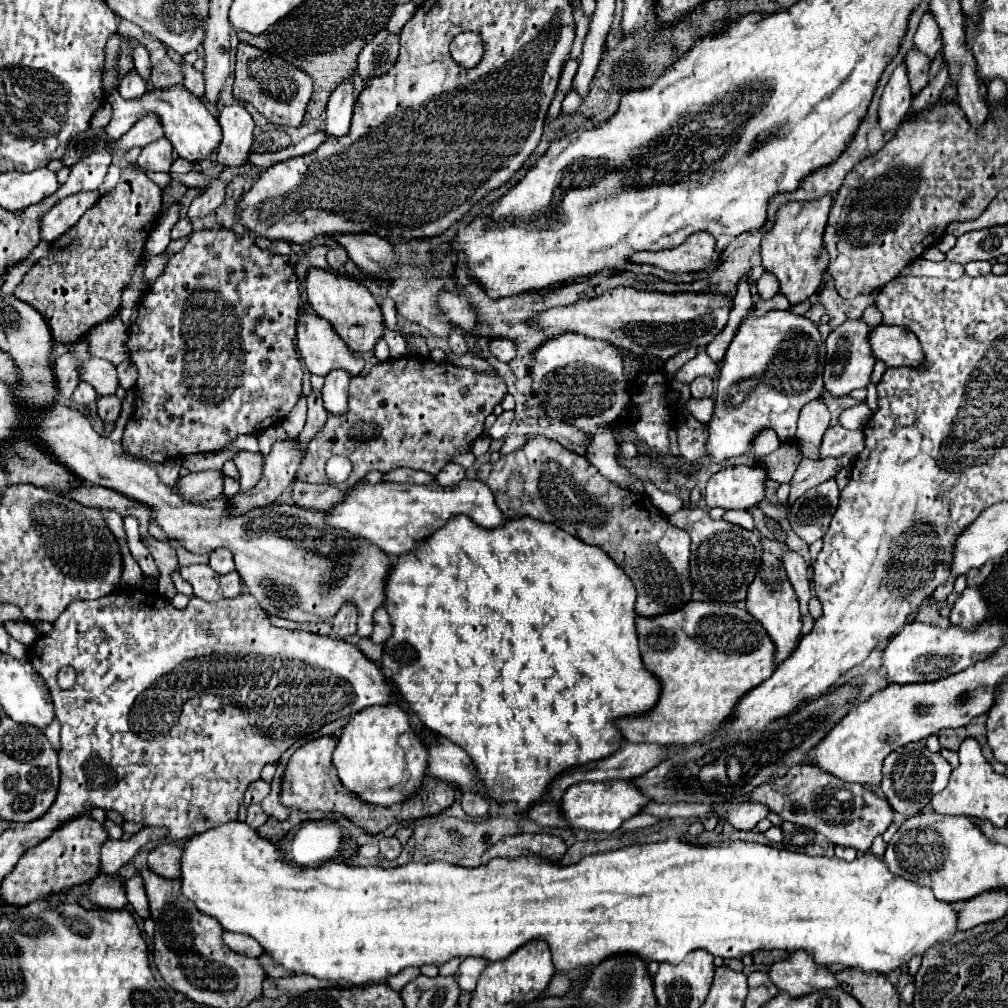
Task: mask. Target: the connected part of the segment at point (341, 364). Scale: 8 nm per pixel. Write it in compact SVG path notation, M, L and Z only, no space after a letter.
M300 310L298 314L298 322L296 322L296 336L298 336L298 350L308 366L308 370L312 374L320 374L326 376L330 370L334 368L344 368L348 370L352 376L360 374L364 368L362 360L356 360L350 352L350 348L344 344L344 340L336 334L336 330L332 328L332 324L328 324L328 320L316 316L316 312L308 312L308 310Z

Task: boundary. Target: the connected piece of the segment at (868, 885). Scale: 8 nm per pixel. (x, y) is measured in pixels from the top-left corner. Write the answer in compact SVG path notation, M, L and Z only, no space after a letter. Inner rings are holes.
M230 820L224 822L216 828L210 828L208 832L190 836L184 846L182 846L182 858L180 858L180 894L186 900L192 900L200 912L206 916L216 918L224 930L248 934L258 944L264 948L266 954L272 956L278 964L282 964L286 970L294 974L310 974L314 978L322 980L332 980L332 982L348 982L348 986L364 986L364 984L374 984L374 982L386 982L390 976L398 974L400 970L408 966L424 966L424 964L438 964L442 966L454 956L468 958L468 956L480 956L486 958L488 962L504 960L508 958L514 950L524 946L532 938L542 938L548 942L552 960L556 970L560 972L570 972L582 966L594 966L602 962L604 958L612 954L622 954L622 952L632 952L646 962L672 962L678 964L684 960L684 956L692 950L708 950L714 956L722 958L742 958L746 954L754 954L756 950L806 950L812 954L816 964L834 964L840 962L846 968L856 968L864 974L884 974L888 976L890 972L898 970L904 962L910 962L916 954L922 956L928 948L934 948L936 944L942 944L948 940L948 936L954 936L958 932L956 920L958 912L952 908L952 904L944 904L932 896L932 890L928 886L920 886L916 882L910 882L902 876L892 874L882 858L874 854L864 854L858 856L852 862L840 860L840 858L824 858L824 856L808 856L808 854L798 854L790 850L778 850L768 844L758 844L758 842L740 842L740 840L722 840L712 846L694 846L676 838L670 838L666 842L656 842L656 844L644 844L644 846L628 846L620 850L612 850L606 854L596 854L596 856L586 856L578 864L572 866L556 866L552 862L540 860L538 856L528 856L528 858L516 858L516 860L504 860L496 858L490 860L484 866L478 868L462 868L462 866L452 866L448 862L430 862L430 864L404 864L398 868L378 868L378 866L346 866L342 862L324 862L316 868L304 868L304 866L292 866L282 858L282 852L278 846L272 842L260 838L256 830L252 830L246 822L242 820Z

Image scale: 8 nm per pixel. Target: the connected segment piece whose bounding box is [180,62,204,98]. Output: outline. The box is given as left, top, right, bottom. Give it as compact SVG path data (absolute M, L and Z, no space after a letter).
M180 62L180 68L182 68L182 74L184 74L184 86L196 94L198 98L204 96L204 80L202 80L202 74L196 72L194 68L190 68L190 64L186 62Z

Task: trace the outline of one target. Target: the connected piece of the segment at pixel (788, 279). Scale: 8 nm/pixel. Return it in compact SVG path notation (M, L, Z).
M828 194L816 200L808 200L804 204L788 202L778 208L774 226L762 238L762 248L760 248L762 266L764 270L772 272L778 278L780 292L786 294L786 298L792 304L804 302L806 298L816 294L824 284L828 254L822 248L822 234L828 222L830 208L832 208L832 196Z

